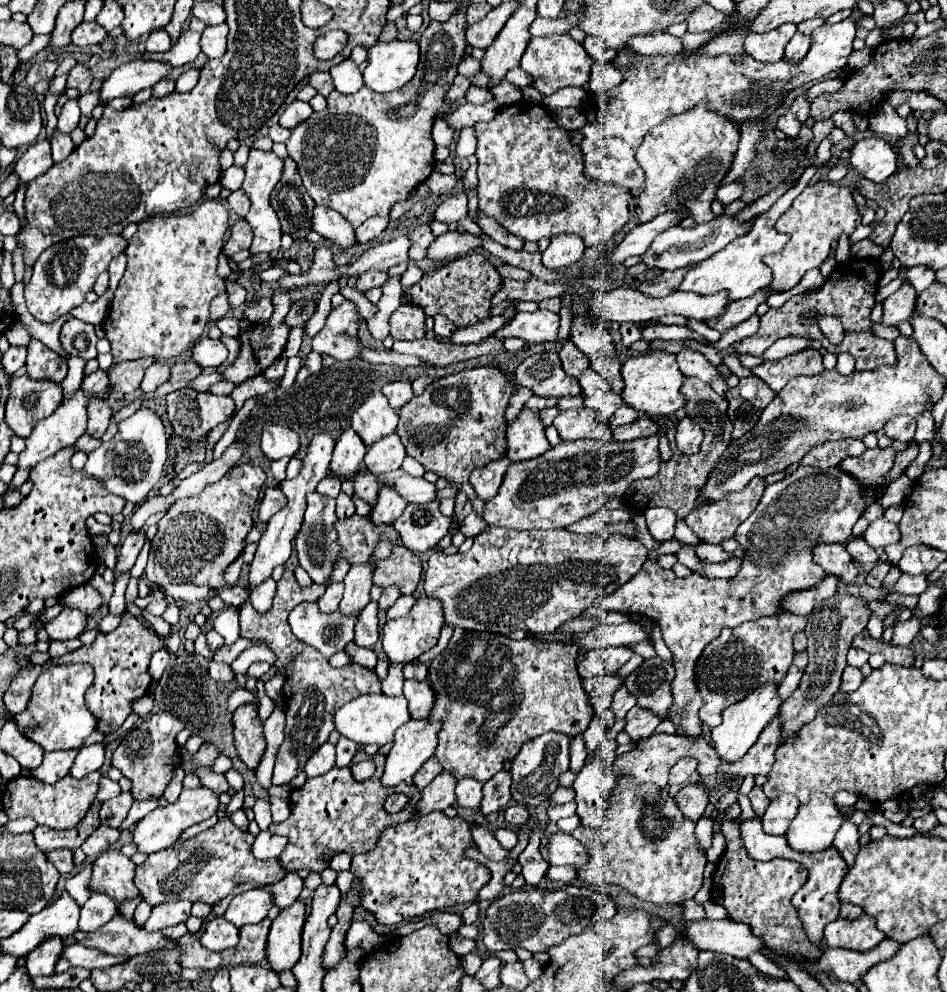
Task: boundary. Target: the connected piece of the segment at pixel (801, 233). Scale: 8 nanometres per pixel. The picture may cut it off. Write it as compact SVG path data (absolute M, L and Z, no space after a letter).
M820 180L820 182L808 184L804 188L804 192L792 202L792 206L776 222L778 232L790 234L790 242L786 244L784 252L764 258L764 262L774 272L774 280L768 288L772 288L772 290L794 288L810 268L822 266L822 262L830 254L832 242L836 242L842 234L852 236L856 226L862 222L858 204L854 202L852 194L854 194L854 190L850 186L838 184L838 182L828 182L828 180Z

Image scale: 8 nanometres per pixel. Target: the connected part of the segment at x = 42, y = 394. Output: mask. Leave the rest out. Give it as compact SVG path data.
M28 376L12 378L12 382L10 382L10 398L6 402L6 422L14 430L16 436L26 438L42 418L48 418L56 410L56 406L60 402L62 402L60 384L50 382L50 380L30 380Z

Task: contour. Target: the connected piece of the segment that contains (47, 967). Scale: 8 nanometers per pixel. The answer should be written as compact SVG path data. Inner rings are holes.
M52 936L52 938L44 940L36 950L32 950L26 956L28 974L30 976L54 974L54 966L56 966L56 960L60 956L60 948L62 948L62 938L60 936Z

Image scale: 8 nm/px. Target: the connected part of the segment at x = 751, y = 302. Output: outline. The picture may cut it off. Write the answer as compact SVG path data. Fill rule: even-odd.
M762 288L760 292L756 292L756 294L750 296L750 298L734 300L734 302L732 302L732 308L728 308L728 312L724 312L724 316L720 316L720 320L706 320L706 324L712 326L712 328L716 328L718 332L724 332L724 330L728 330L728 328L744 322L746 318L750 318L750 316L756 312L758 304L766 302L766 300L770 298L770 294L774 294L774 292Z

